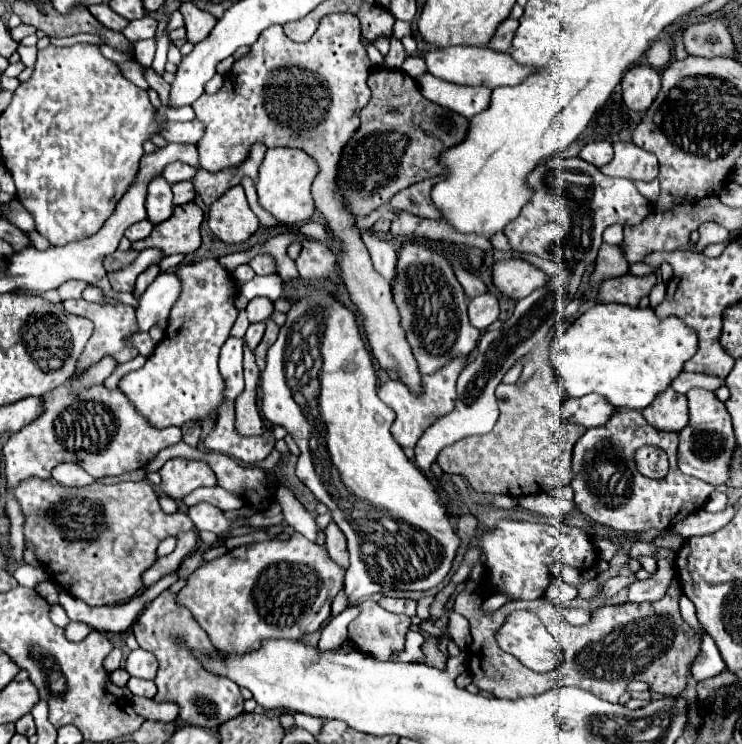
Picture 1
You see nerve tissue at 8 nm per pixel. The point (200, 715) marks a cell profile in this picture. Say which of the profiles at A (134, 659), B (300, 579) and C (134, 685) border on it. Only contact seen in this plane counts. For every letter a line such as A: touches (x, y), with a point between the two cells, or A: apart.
A: touches (154, 657)
B: touches (196, 623)
C: touches (156, 690)

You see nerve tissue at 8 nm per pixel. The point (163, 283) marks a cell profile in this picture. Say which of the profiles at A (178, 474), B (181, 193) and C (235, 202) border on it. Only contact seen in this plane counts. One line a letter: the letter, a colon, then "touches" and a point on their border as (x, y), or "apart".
A: apart
B: apart
C: apart

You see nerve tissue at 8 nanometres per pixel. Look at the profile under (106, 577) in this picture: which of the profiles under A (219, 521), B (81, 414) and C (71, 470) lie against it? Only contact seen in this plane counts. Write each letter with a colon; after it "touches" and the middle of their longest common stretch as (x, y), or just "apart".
A: touches (190, 518)
B: touches (31, 476)
C: touches (71, 486)

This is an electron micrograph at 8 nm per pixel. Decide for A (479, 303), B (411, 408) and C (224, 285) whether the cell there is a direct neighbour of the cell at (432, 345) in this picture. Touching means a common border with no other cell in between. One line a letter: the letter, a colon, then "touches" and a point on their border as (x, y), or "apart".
A: touches (468, 318)
B: touches (445, 365)
C: apart

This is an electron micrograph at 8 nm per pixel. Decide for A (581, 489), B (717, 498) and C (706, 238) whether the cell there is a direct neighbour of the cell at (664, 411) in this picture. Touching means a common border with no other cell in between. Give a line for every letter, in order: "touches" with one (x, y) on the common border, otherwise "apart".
A: touches (656, 427)
B: apart
C: apart

